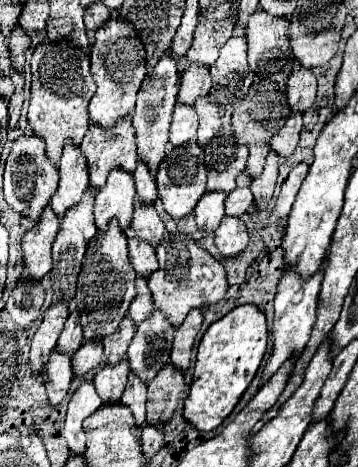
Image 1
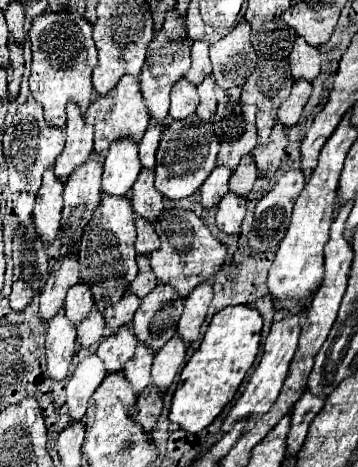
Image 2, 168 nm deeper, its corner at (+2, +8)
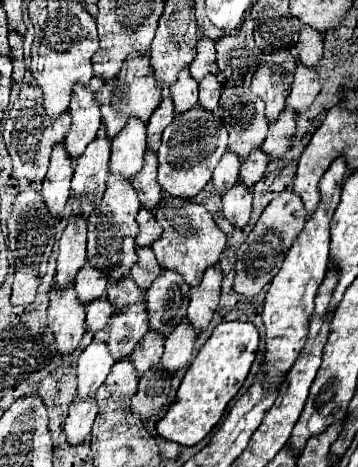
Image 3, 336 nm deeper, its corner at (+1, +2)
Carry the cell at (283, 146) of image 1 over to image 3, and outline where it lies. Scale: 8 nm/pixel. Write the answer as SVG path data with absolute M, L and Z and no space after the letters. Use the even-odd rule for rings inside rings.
M299 62L293 84L291 84L291 94L287 98L287 106L293 106L293 110L297 114L301 114L313 104L319 90L321 90L321 86L319 86L317 70Z

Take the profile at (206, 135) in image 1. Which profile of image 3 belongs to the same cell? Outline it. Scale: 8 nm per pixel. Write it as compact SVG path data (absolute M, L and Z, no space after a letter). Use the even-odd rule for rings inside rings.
M207 74L201 82L199 82L199 104L205 106L207 110L217 108L219 102L219 94L221 85L215 74Z

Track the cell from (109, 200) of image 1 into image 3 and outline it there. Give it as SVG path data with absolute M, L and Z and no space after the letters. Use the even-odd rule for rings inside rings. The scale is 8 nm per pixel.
M129 118L123 130L113 138L111 148L111 172L125 174L127 178L135 176L143 166L143 154L147 148L145 142L145 122L141 118Z

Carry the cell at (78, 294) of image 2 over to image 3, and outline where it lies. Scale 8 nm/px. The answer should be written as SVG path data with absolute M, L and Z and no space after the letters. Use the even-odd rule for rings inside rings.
M87 260L81 272L75 278L75 292L83 304L89 304L91 300L105 296L107 278Z

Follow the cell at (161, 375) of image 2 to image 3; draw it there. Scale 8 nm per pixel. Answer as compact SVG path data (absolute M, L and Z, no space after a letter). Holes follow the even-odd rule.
M183 320L167 338L165 338L165 352L161 358L161 364L169 372L177 372L179 368L187 366L191 360L191 350L195 344L197 332L189 324L189 320Z

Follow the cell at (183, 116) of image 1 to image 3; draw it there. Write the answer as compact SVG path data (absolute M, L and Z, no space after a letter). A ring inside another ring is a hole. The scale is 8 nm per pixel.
M189 68L181 70L177 82L171 86L171 98L175 104L175 112L185 112L197 106L197 82L193 80Z

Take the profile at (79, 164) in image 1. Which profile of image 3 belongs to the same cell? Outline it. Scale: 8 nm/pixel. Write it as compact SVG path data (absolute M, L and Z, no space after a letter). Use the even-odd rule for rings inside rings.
M81 84L73 86L69 112L73 122L65 136L65 146L69 148L71 158L79 158L85 146L93 142L93 138L97 138L97 130L101 124L99 102L95 94L89 90L89 86L81 86Z

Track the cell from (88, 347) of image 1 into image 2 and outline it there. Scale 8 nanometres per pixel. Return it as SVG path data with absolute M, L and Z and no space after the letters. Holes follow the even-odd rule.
M92 312L86 320L78 324L78 346L80 348L92 348L96 346L104 336L104 318L100 312Z

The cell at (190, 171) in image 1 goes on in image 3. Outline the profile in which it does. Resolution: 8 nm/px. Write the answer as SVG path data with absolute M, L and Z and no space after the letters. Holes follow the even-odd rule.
M195 106L187 112L175 116L169 128L163 132L159 156L159 184L165 192L181 198L197 196L205 184L211 180L211 174L227 150L227 130L213 112Z

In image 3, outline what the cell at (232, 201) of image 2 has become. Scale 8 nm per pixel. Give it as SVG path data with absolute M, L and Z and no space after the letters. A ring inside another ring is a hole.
M237 182L233 188L229 188L223 194L223 214L225 214L225 218L231 224L243 228L249 222L251 200L253 200L253 192L245 184Z

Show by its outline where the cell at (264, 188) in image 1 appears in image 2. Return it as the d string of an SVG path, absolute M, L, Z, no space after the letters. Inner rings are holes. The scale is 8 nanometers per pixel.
M276 124L272 128L270 140L266 146L256 146L252 156L256 160L256 168L260 170L260 174L264 178L272 178L276 174L276 170L280 168L280 160L284 156L284 148L288 144L288 136L286 130L280 128L280 124Z

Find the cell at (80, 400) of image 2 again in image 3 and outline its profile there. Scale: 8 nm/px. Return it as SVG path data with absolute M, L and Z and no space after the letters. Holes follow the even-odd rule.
M101 340L91 342L81 352L79 362L77 362L77 376L79 376L77 396L91 398L97 392L97 388L105 382L113 364L115 364L115 360L105 342L101 342Z

